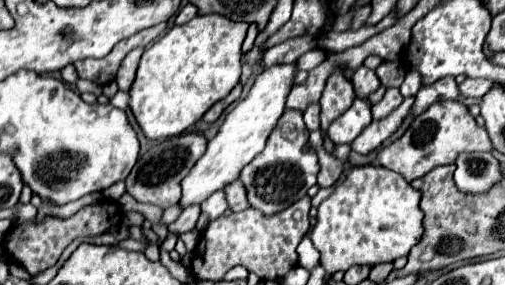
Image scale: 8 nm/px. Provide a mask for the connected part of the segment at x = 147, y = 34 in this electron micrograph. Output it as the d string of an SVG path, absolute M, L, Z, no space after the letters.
M160 23L160 25L154 25L150 29L144 29L128 39L122 39L122 43L118 43L106 57L102 59L80 59L74 63L76 71L78 71L78 77L82 79L88 79L88 81L94 81L98 85L108 85L116 79L116 71L122 63L122 59L134 49L134 47L140 47L140 45L148 45L152 43L160 33L164 33L166 29L166 23Z

